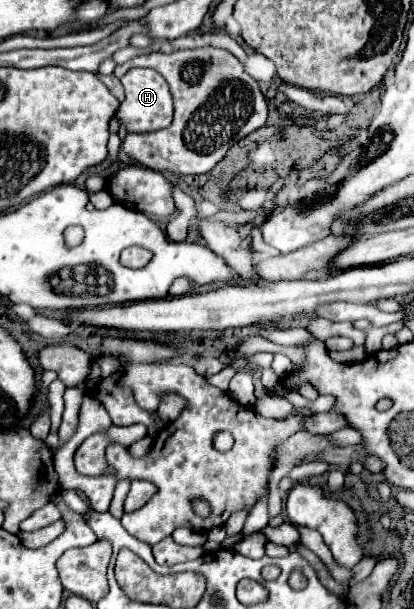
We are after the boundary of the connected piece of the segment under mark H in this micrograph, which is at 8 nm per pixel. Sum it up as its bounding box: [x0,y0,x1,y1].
[118,68,172,132]

